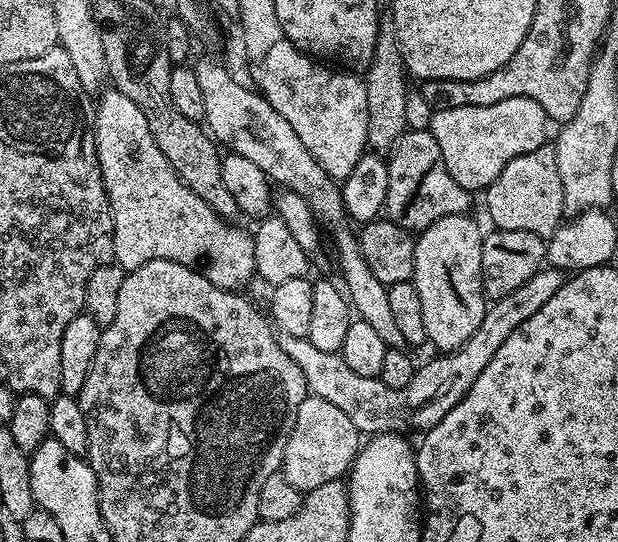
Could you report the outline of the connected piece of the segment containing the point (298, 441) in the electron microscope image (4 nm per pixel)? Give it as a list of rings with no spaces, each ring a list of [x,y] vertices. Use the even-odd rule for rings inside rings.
[[[308,396],[301,408],[297,408],[297,420],[289,436],[289,444],[285,444],[281,473],[300,492],[321,488],[321,484],[342,479],[350,471],[360,449],[361,438],[349,416],[345,416],[341,408],[329,404],[329,400]]]

